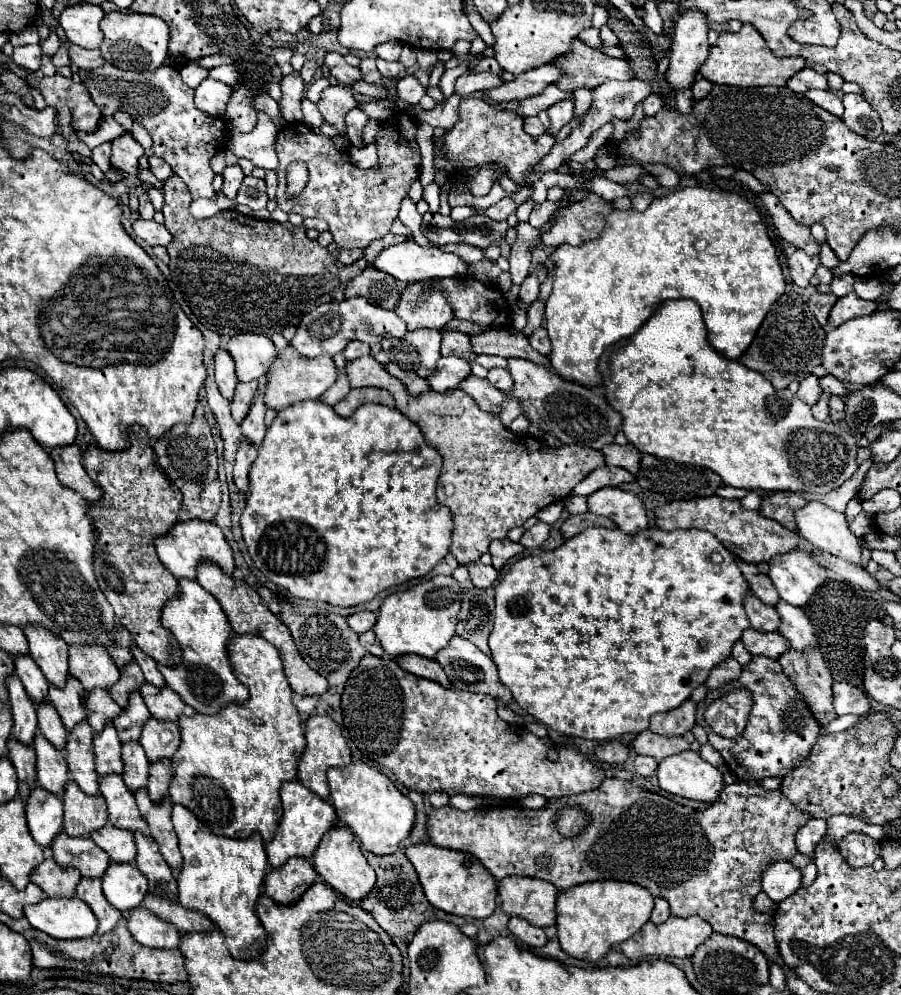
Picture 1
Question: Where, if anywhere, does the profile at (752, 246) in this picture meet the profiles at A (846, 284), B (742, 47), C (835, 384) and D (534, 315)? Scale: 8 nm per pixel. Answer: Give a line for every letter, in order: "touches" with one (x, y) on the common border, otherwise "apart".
A: apart
B: apart
C: apart
D: touches (545, 308)

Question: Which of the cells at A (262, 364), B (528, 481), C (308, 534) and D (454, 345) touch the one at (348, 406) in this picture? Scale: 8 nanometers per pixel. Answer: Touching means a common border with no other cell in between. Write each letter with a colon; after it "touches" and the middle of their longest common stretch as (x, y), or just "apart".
A: apart
B: touches (379, 388)
C: touches (358, 407)
D: apart

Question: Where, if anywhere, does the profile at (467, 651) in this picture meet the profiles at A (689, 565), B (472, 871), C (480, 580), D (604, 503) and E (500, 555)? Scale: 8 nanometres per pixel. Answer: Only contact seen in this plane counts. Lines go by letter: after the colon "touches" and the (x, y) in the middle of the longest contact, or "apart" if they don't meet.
A: touches (499, 679)
B: apart
C: apart
D: apart
E: apart

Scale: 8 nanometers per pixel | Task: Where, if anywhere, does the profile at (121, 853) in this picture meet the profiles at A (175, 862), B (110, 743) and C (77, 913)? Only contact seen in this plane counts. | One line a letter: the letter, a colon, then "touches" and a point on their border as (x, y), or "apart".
A: apart
B: apart
C: apart

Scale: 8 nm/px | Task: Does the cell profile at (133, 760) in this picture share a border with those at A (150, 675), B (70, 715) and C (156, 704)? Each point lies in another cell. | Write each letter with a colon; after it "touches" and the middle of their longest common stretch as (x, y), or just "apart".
A: apart
B: apart
C: apart

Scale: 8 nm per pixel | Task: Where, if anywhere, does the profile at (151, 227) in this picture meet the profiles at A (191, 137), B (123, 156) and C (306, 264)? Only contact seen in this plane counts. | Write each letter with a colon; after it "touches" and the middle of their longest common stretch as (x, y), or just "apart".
A: apart
B: apart
C: touches (170, 234)

